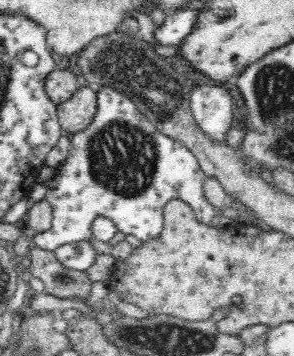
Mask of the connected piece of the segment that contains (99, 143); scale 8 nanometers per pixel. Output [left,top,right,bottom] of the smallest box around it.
[31,88,216,252]

